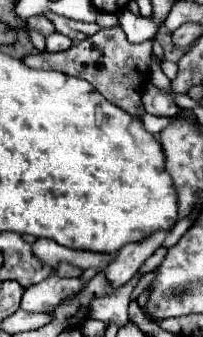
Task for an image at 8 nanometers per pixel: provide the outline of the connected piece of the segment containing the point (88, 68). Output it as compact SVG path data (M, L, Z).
M120 25L100 29L92 37L74 43L70 49L62 53L36 53L24 57L24 63L32 69L54 69L66 75L74 75L90 81L94 89L98 89L110 103L130 113L134 119L142 121L142 91L150 81L150 61L152 61L152 39L144 43L130 43Z

